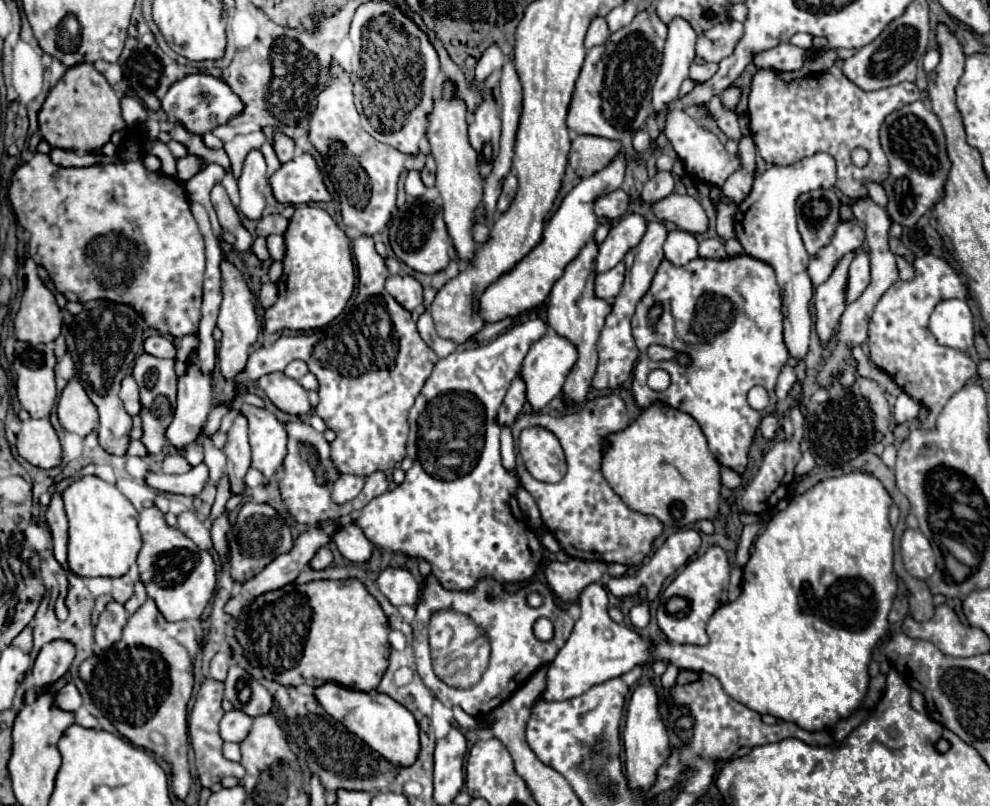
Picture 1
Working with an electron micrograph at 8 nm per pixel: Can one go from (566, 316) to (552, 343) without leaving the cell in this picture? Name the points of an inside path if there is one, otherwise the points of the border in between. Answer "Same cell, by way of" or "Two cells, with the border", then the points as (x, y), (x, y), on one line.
Two cells, with the border (549, 330), (555, 331), (559, 336), (570, 340), (578, 350), (577, 361), (567, 376), (562, 395)

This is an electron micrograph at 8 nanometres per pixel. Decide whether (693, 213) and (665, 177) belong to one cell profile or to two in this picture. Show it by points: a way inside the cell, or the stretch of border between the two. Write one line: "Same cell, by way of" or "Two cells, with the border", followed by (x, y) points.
Two cells, with the border (650, 204), (653, 202), (657, 202), (657, 200), (662, 200), (663, 198), (669, 196), (669, 194), (674, 193)

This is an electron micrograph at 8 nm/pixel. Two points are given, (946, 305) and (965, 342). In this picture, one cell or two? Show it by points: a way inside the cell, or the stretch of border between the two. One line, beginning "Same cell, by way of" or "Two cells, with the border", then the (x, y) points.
Same cell, by way of (961, 343)

